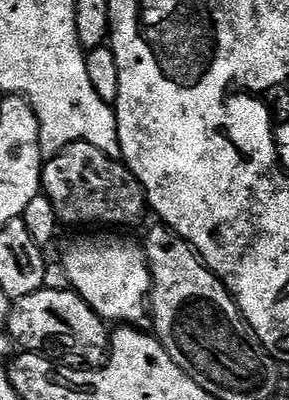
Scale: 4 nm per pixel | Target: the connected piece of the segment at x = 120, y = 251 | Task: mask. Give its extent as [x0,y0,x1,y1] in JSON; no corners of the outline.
[63,234,151,326]

